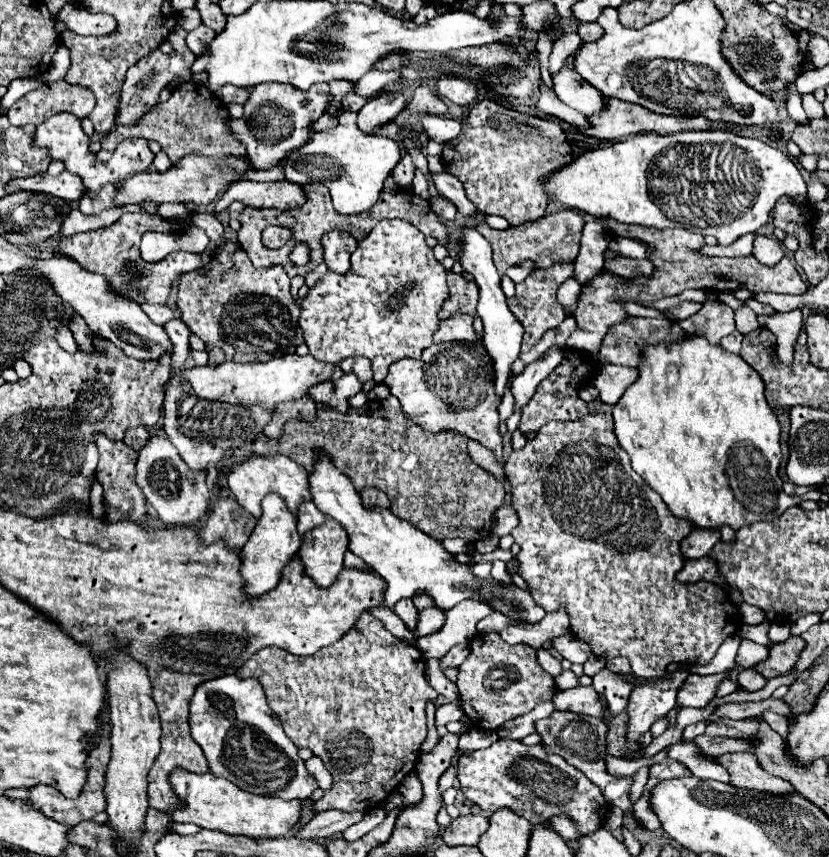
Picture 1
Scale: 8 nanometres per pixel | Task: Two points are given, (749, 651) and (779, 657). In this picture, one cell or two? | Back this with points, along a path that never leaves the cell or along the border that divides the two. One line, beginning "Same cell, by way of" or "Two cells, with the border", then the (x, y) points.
Two cells, with the border (754, 669), (754, 666), (756, 664), (762, 663), (769, 656), (769, 648)

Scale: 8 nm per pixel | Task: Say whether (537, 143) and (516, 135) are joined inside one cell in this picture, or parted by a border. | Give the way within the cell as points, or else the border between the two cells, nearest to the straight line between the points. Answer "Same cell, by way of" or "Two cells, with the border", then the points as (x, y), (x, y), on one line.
Same cell, by way of (528, 138)

